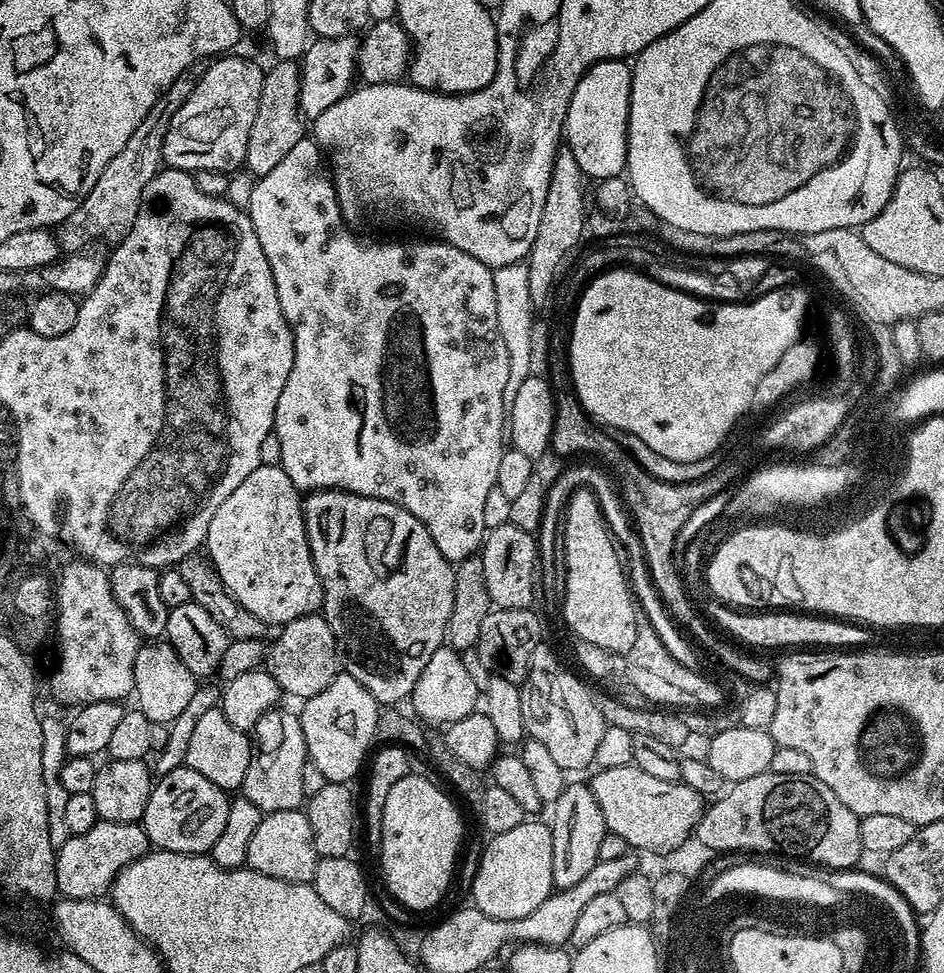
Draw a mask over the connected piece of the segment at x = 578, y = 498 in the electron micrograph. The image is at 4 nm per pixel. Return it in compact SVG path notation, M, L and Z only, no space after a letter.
M577 488L567 502L562 516L562 560L563 556L568 567L568 577L565 575L562 580L565 622L579 639L611 652L631 653L636 633L634 614L638 608L617 541L608 531L604 511L591 488Z

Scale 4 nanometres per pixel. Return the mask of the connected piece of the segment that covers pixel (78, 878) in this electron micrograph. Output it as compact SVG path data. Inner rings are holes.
M97 820L86 834L70 836L56 851L56 891L69 900L95 900L112 891L112 883L130 862L150 850L148 835L140 824Z

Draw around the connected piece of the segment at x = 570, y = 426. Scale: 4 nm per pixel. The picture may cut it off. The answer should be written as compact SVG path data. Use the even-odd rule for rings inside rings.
M571 391L559 393L556 396L556 425L552 431L551 451L557 452L560 456L572 456L575 452L589 452L592 456L597 456L600 460L605 460L614 471L620 475L620 480L624 483L622 488L622 500L634 521L636 535L640 538L640 544L644 547L644 561L648 564L648 573L652 575L653 586L664 602L673 620L679 622L686 629L687 635L701 649L709 648L726 667L732 672L737 672L740 676L752 680L748 682L764 682L773 675L773 665L768 665L766 661L759 660L756 656L747 656L744 652L739 652L735 643L727 644L724 640L719 640L710 629L704 625L705 617L692 609L692 604L688 601L688 596L684 593L684 584L680 581L681 569L674 566L674 540L678 537L678 532L685 525L690 514L697 510L704 502L712 497L719 497L720 476L724 472L707 472L699 480L684 480L681 484L671 484L669 480L660 480L652 476L647 470L632 457L623 443L619 444L615 440L615 435L609 434L603 427L590 422L579 400Z

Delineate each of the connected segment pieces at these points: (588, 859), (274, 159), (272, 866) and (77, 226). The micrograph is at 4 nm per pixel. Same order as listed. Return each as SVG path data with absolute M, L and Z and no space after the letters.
M565 783L562 794L550 806L552 820L550 827L554 838L554 874L553 885L557 889L569 888L586 878L590 870L594 870L596 863L600 861L599 847L606 833L602 810L598 810L598 802L592 796L591 787L587 783Z
M276 60L273 65L264 74L262 98L258 102L258 114L254 114L254 126L250 126L250 142L243 162L243 167L249 168L256 178L270 174L270 170L286 158L287 152L306 136L306 120L300 110L300 65L294 60Z
M295 808L261 815L258 830L254 830L253 836L250 837L247 867L270 878L278 878L282 882L311 884L317 859L314 834L310 834L307 811Z
M187 75L180 76L168 87L168 91L158 98L158 102L154 102L154 106L150 110L150 114L146 114L142 126L138 126L138 130L134 130L134 134L130 134L130 142L126 142L126 146L122 146L122 150L118 150L118 154L114 154L114 158L110 158L110 162L106 162L106 166L102 170L102 174L98 174L98 182L94 182L90 194L86 194L86 198L76 207L74 214L70 214L70 218L66 218L58 225L58 239L61 249L65 253L71 254L87 249L100 242L96 240L119 242L128 233L130 226L134 226L134 218L140 209L142 194L164 164L162 146L172 116L188 97L190 91L190 80L188 79Z

